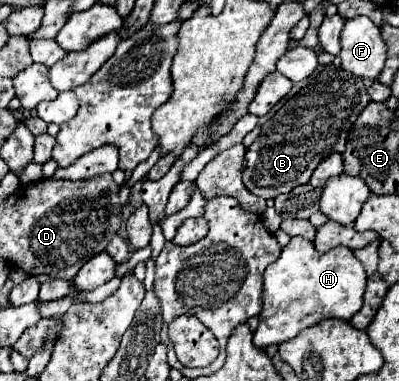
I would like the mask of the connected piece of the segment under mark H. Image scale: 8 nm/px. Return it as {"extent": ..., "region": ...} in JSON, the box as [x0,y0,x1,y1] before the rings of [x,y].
{"extent":[253,237,365,349],"region":[[[291,237],[279,259],[265,269],[261,295],[263,307],[259,313],[259,327],[253,337],[255,347],[265,349],[273,343],[279,345],[293,339],[295,333],[329,317],[349,321],[361,309],[365,281],[365,269],[351,249],[335,247],[327,253],[319,253],[311,241]]]}

